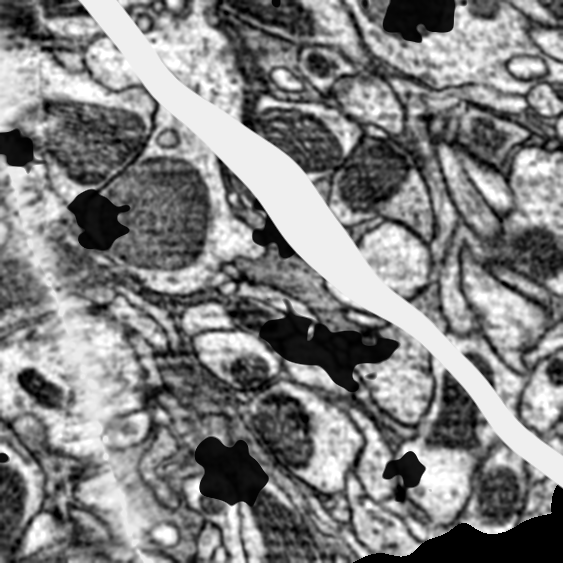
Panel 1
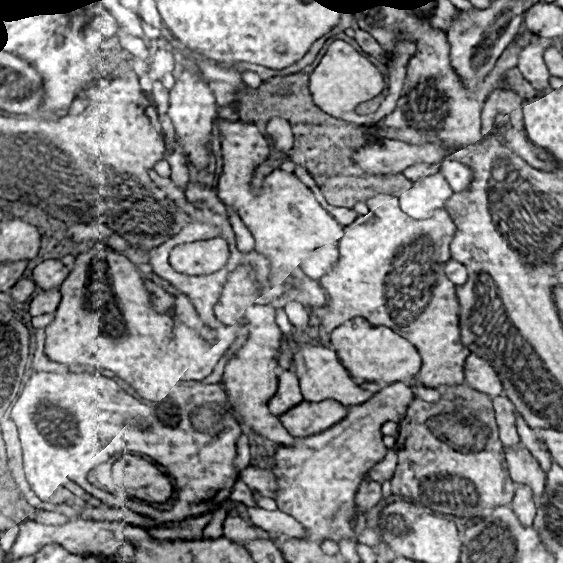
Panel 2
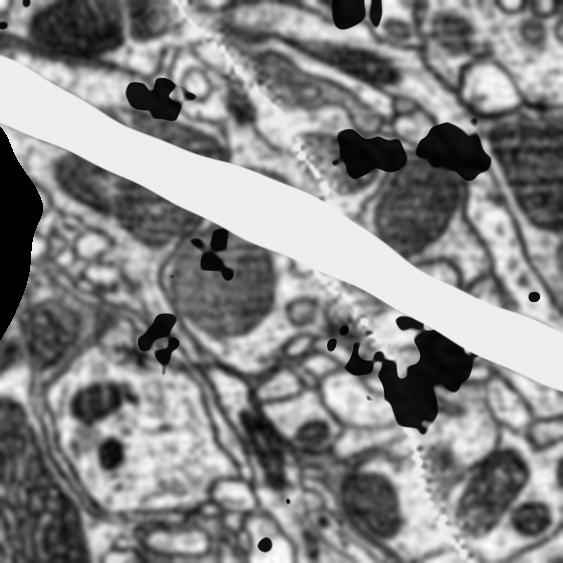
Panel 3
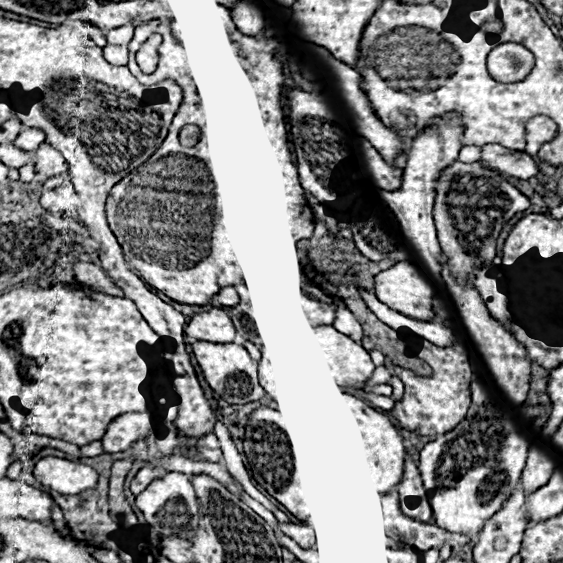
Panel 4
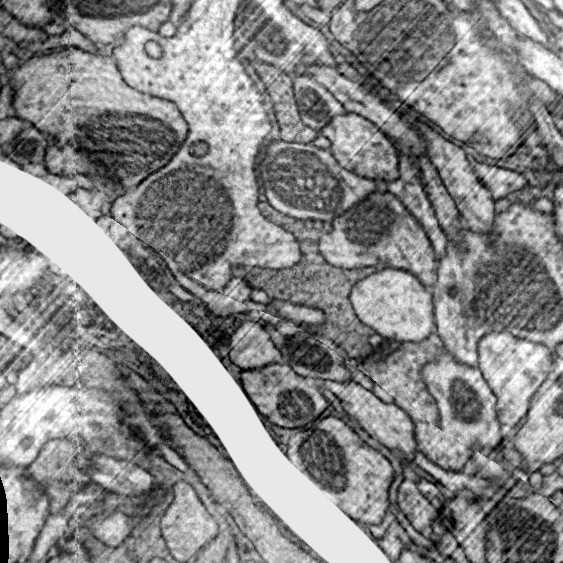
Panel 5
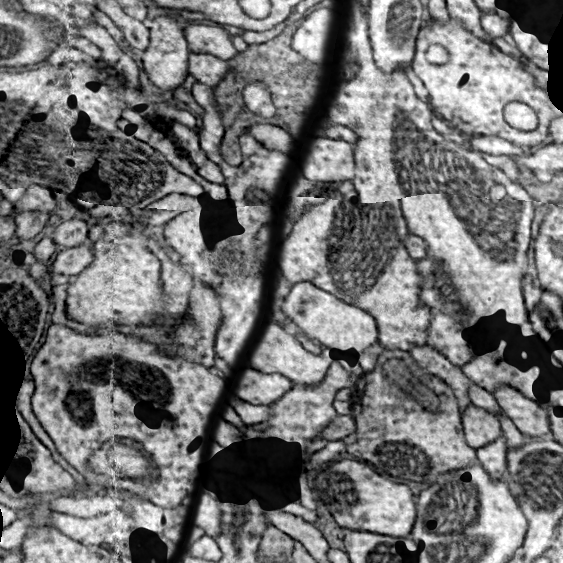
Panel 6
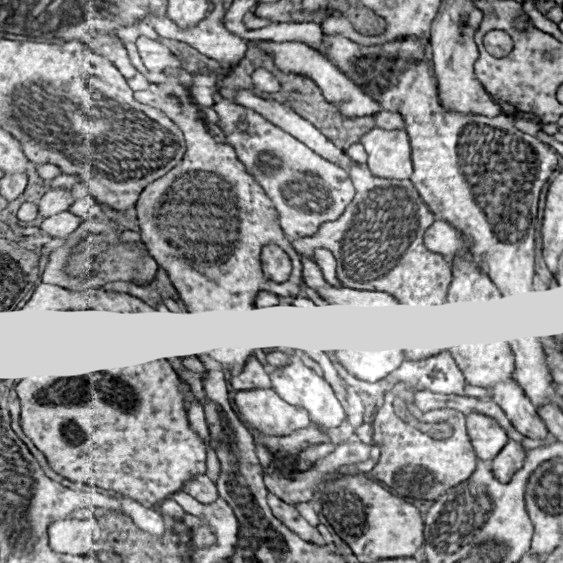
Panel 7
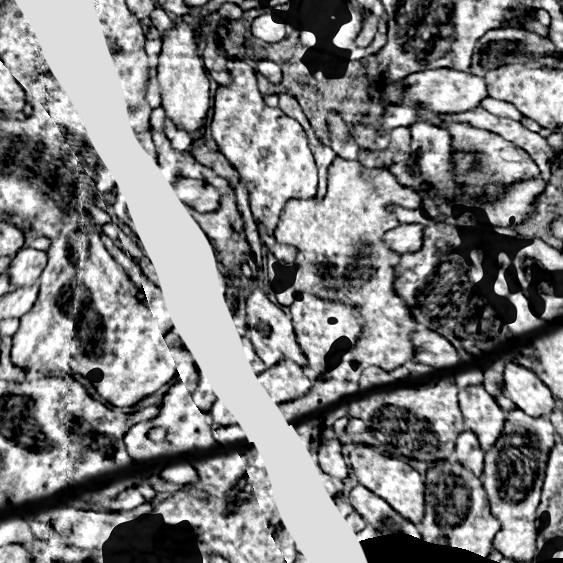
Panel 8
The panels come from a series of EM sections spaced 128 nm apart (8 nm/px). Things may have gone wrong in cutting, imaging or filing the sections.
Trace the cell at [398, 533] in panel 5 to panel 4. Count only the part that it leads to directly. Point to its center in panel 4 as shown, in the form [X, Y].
[306, 537]

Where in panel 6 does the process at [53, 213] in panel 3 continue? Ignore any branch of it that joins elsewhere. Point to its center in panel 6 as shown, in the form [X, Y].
[29, 225]

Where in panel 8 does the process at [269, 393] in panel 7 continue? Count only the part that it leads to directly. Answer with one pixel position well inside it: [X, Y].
[290, 381]

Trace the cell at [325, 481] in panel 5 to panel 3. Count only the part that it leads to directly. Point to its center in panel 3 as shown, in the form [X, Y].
[387, 501]

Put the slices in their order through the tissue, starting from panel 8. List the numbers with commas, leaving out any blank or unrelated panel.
8, 2, 6, 7, 3, 4, 1, 5

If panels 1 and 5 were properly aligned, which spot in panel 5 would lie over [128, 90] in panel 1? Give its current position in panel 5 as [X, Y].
[154, 99]

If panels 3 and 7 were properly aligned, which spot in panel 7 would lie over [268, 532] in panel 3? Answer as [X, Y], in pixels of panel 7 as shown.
[227, 521]

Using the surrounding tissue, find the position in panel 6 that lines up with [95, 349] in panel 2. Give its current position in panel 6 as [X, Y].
[110, 312]

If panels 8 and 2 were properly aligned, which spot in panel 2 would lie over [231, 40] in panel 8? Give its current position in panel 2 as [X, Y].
[243, 103]

